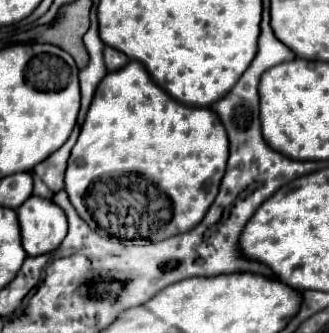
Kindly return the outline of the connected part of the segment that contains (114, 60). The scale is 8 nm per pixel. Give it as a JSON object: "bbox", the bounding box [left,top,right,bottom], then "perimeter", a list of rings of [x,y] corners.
{"bbox":[104,46,128,72],"perimeter":[[[110,46],[104,50],[104,60],[106,60],[106,68],[108,68],[108,72],[118,70],[118,68],[122,68],[122,66],[128,64],[128,56],[122,54],[122,52],[116,50],[116,48],[110,48]]]}

